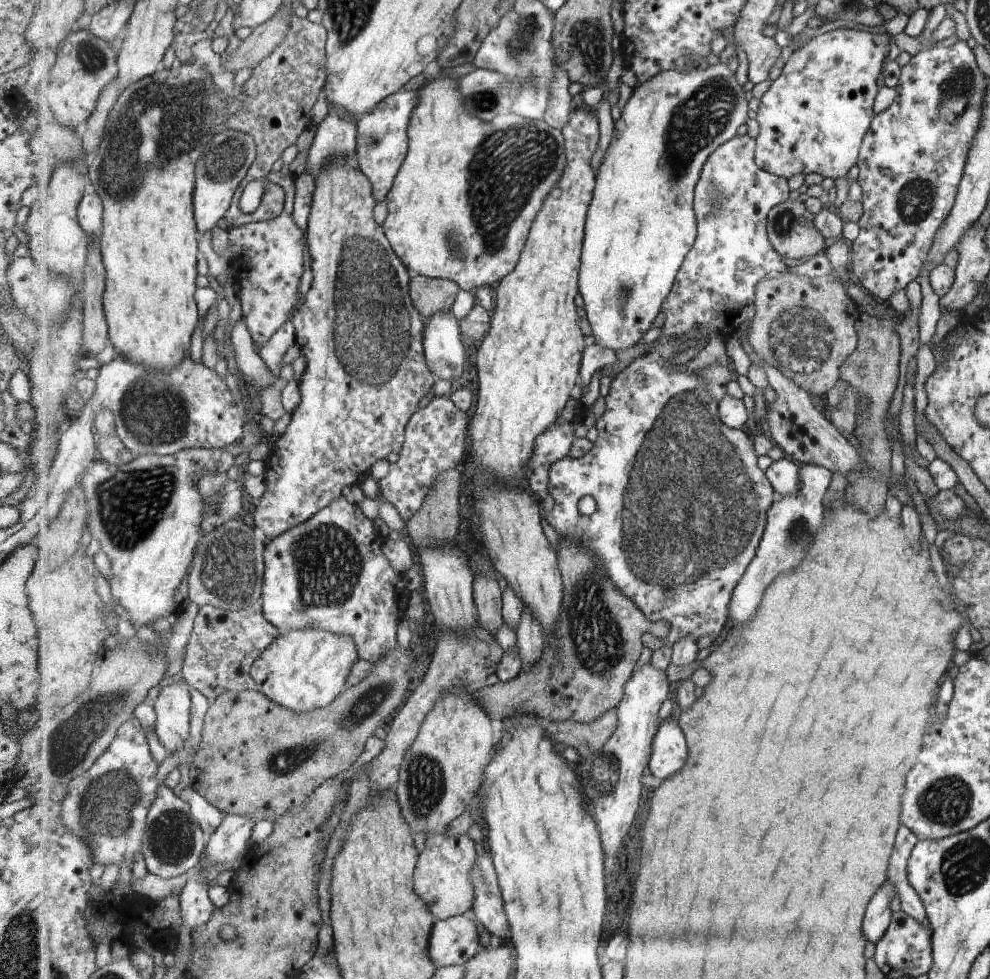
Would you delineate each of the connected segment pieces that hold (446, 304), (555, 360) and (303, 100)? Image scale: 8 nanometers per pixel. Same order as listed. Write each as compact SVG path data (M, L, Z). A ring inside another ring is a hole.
M414 274L411 294L415 308L429 321L439 312L452 312L458 294L462 291L457 282L443 278L429 278Z
M573 108L569 122L562 128L566 144L566 170L563 182L555 186L545 198L530 238L518 265L496 286L497 306L487 336L477 346L478 403L470 423L468 460L473 460L475 471L493 472L503 484L518 486L526 476L527 464L535 452L537 438L559 420L580 382L582 358L588 337L581 332L581 318L575 298L580 293L582 252L586 237L586 220L594 200L598 182L593 170L593 158L599 150L601 126L597 113L584 108Z
M291 16L291 28L285 42L278 46L271 56L258 64L244 83L247 98L244 100L244 109L240 113L232 114L223 129L243 130L255 138L258 146L256 162L247 173L245 181L239 185L234 196L234 207L229 209L224 221L228 227L243 226L252 223L251 214L245 214L240 208L243 191L255 180L268 180L272 173L271 168L283 156L283 152L293 146L299 136L314 126L312 119L313 106L326 86L329 76L327 68L328 30L322 24L315 24L311 20Z

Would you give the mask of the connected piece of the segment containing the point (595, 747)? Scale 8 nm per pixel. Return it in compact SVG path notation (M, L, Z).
M617 708L603 714L595 724L581 724L578 722L546 722L544 734L553 741L576 748L581 759L597 754L605 743L615 734L619 726Z

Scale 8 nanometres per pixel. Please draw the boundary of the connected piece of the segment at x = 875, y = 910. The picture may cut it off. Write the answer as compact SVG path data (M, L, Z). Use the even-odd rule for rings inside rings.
M889 880L883 882L879 892L871 900L871 906L867 908L867 922L865 922L865 934L867 940L877 944L883 938L883 932L889 924L893 911L890 909L890 901L895 895L893 886Z

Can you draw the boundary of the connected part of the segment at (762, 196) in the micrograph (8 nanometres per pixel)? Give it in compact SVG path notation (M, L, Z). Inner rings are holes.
M737 134L735 138L722 144L713 154L703 168L701 178L695 188L695 214L697 214L697 241L687 255L686 261L679 270L669 296L663 302L662 312L666 319L662 332L679 334L695 334L691 338L696 343L710 336L726 338L738 329L750 326L756 315L756 289L763 278L775 279L777 276L791 274L792 267L787 266L787 257L771 244L767 232L768 219L771 209L787 201L791 190L789 180L763 170L756 162L757 140L749 134ZM695 328L704 328L700 334Z

